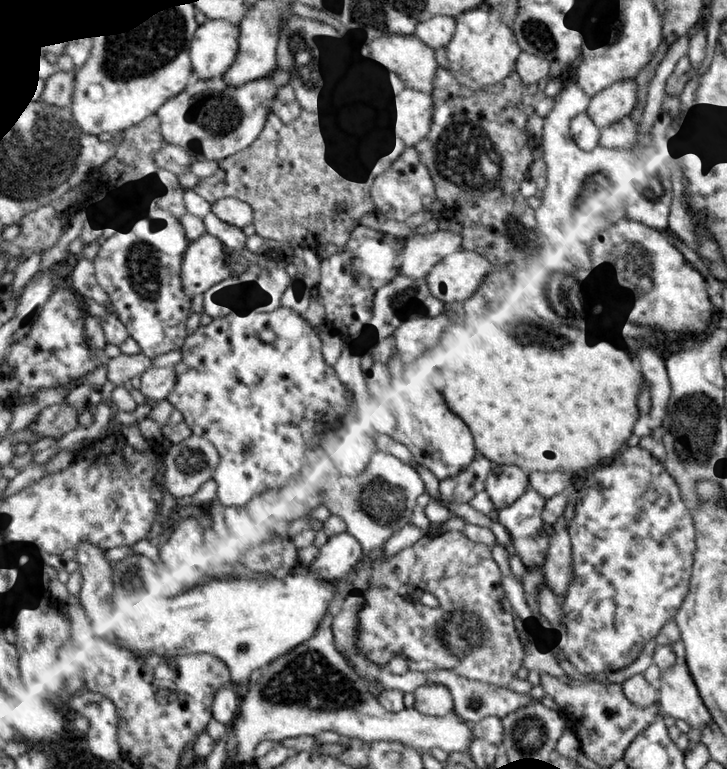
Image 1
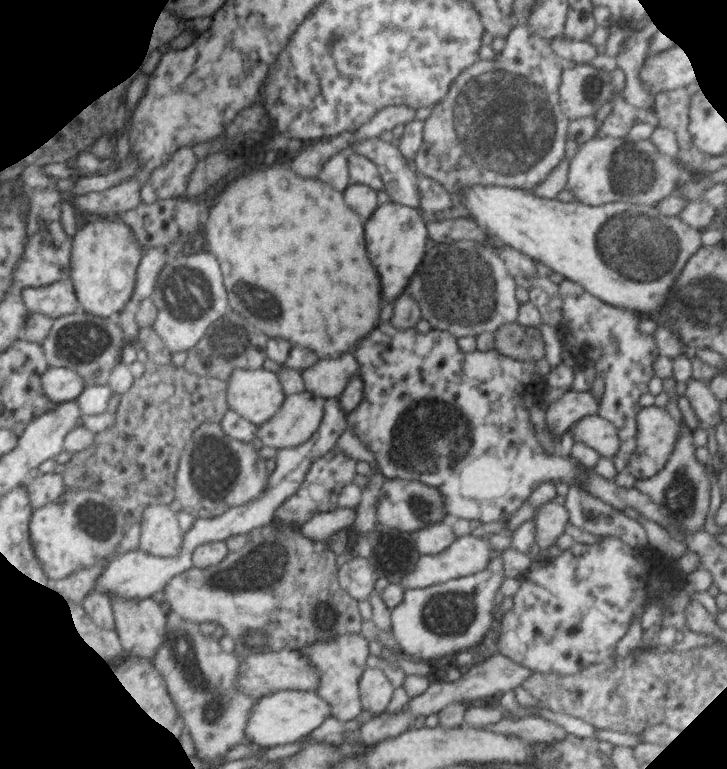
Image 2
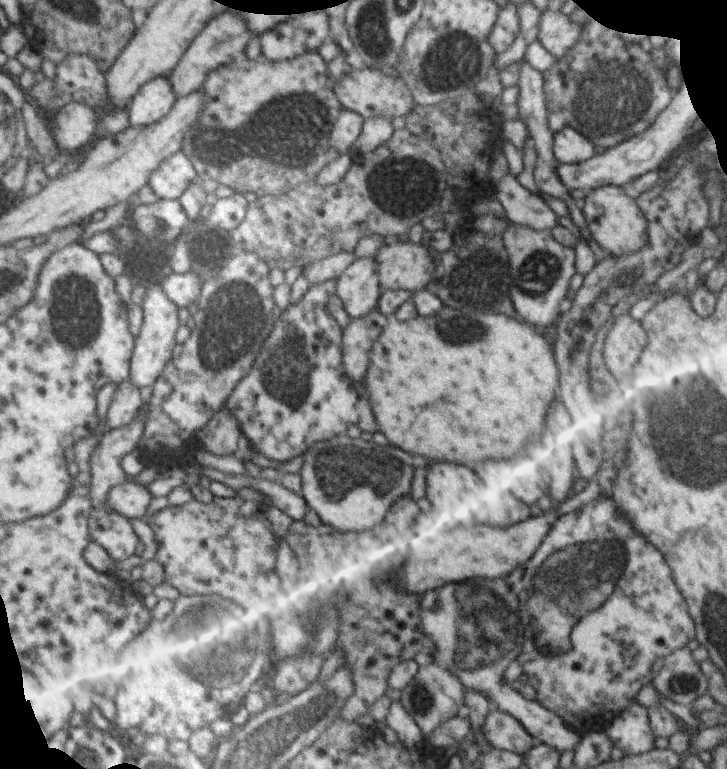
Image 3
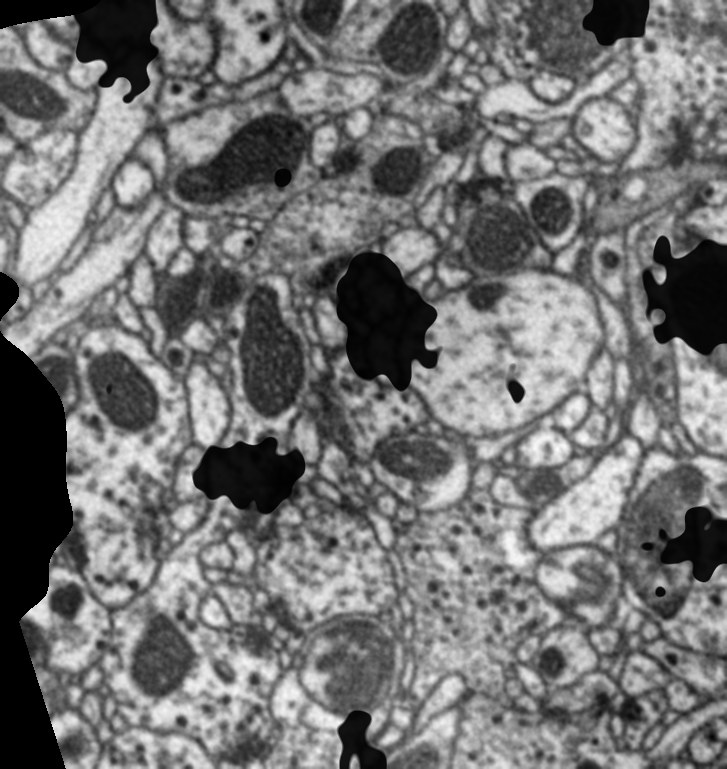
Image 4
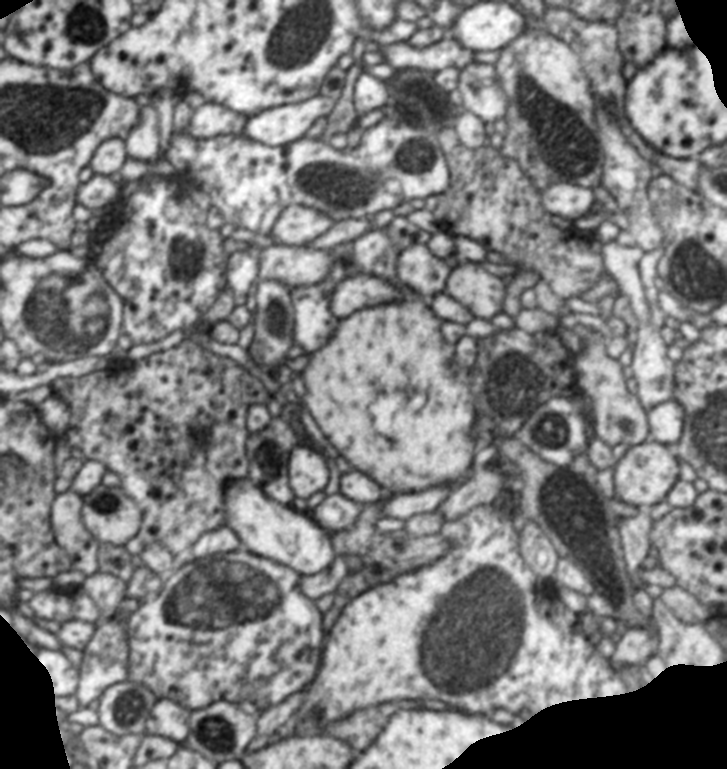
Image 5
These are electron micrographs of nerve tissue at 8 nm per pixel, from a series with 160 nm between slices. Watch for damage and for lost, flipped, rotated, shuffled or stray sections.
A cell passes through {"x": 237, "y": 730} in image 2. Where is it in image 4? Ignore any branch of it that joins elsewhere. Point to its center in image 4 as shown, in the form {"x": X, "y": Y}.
{"x": 151, "y": 151}

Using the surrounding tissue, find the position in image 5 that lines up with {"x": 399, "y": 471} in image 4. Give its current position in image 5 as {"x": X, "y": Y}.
{"x": 268, "y": 331}

